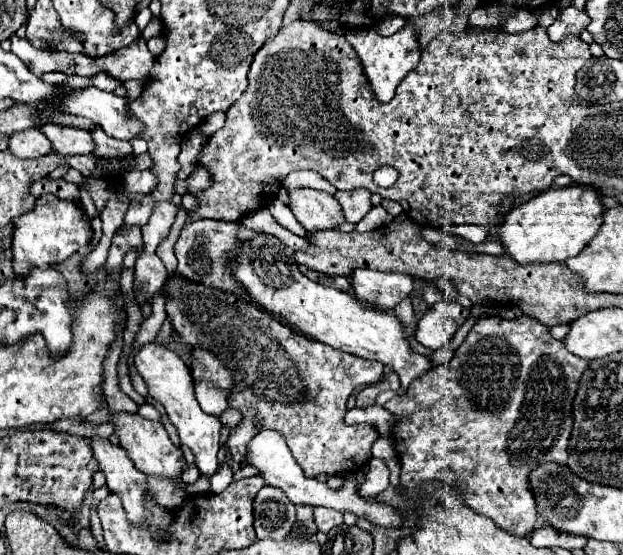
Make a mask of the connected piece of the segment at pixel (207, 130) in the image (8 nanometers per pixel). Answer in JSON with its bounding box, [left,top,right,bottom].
[199,112,225,136]

